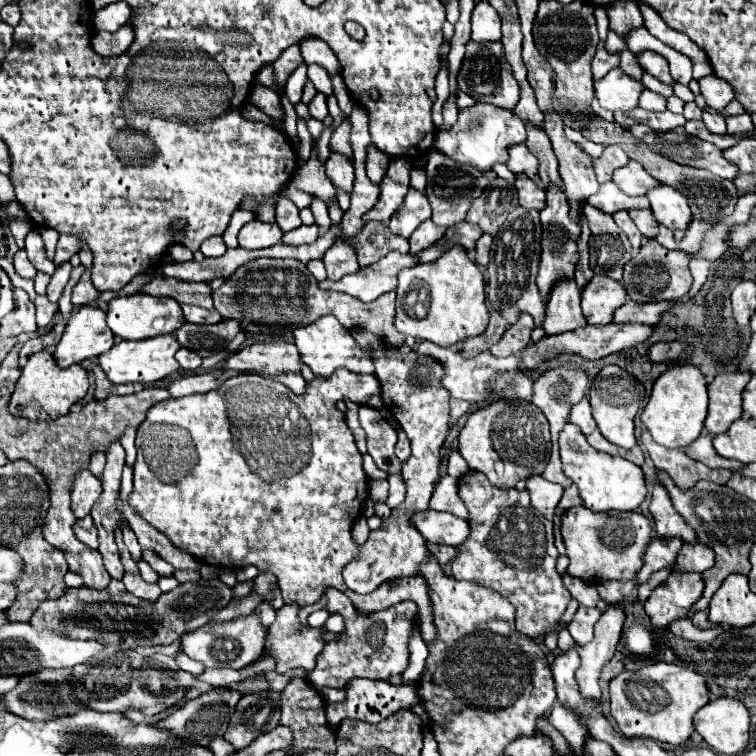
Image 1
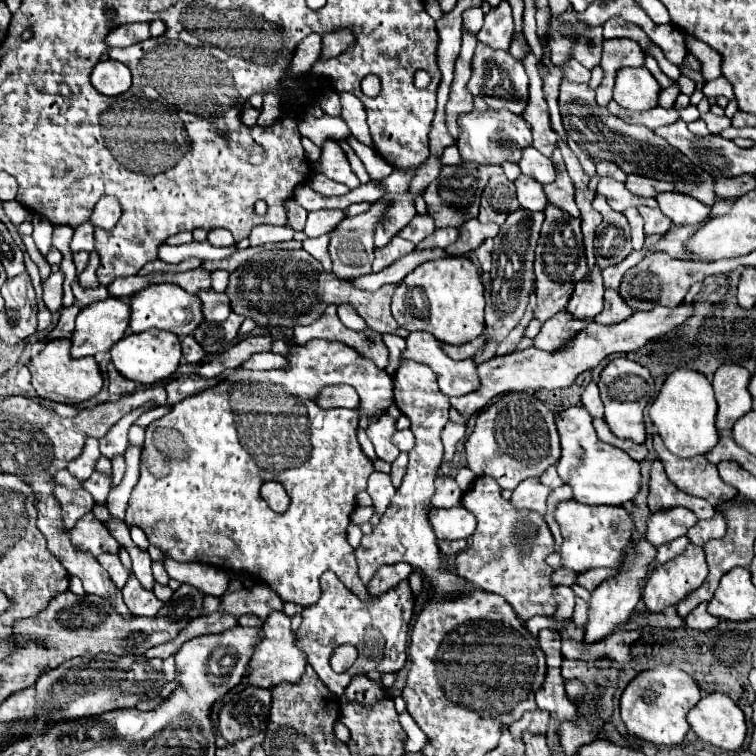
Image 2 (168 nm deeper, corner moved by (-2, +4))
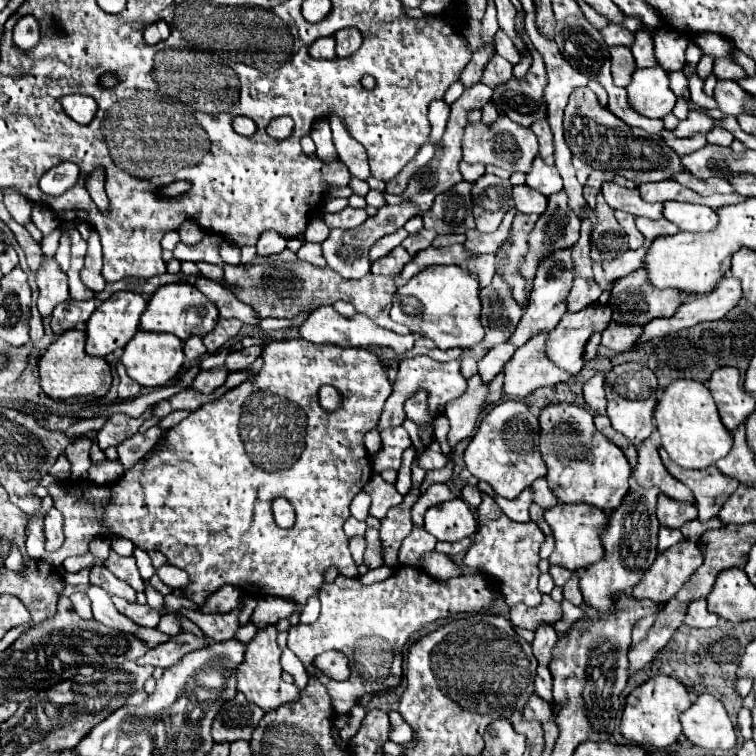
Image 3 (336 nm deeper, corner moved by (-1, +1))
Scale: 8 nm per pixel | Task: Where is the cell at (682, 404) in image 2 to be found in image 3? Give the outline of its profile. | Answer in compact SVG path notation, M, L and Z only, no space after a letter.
M679 378L673 380L665 390L655 408L655 424L661 434L661 446L667 450L669 458L675 460L681 468L701 470L705 466L715 464L721 456L725 456L733 444L729 430L721 424L717 406L709 388L699 380Z

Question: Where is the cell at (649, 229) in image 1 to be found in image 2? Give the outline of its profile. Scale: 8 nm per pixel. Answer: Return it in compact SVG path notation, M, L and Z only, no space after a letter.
M638 207L642 219L644 219L644 233L646 235L662 235L672 227L672 221L660 211L660 209L650 209L650 207Z

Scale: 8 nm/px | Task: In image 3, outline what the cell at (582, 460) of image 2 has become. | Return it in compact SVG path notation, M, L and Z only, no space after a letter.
M575 404L547 406L541 414L541 454L547 464L547 480L553 494L565 504L591 504L611 512L621 504L629 490L631 466L625 454L605 440L595 428L593 416Z

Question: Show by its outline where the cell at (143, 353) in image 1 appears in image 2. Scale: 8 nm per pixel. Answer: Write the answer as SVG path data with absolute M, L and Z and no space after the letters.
M160 329L132 333L114 345L110 349L110 355L112 355L112 363L126 379L132 379L144 385L162 383L162 381L168 381L180 365L180 359L182 359L180 337L176 337L174 333L164 333Z

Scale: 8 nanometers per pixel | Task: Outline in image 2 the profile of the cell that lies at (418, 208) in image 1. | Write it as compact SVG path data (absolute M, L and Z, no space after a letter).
M426 213L426 215L416 215L398 235L402 237L402 239L408 239L408 241L412 241L414 245L418 245L424 237L428 237L430 233L434 233L434 219Z

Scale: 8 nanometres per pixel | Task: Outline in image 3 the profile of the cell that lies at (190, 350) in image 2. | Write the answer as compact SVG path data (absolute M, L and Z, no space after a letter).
M191 336L189 340L185 340L185 356L189 358L189 360L197 360L197 358L201 358L203 354L205 354L205 346L203 346L203 340L201 340L201 336Z

